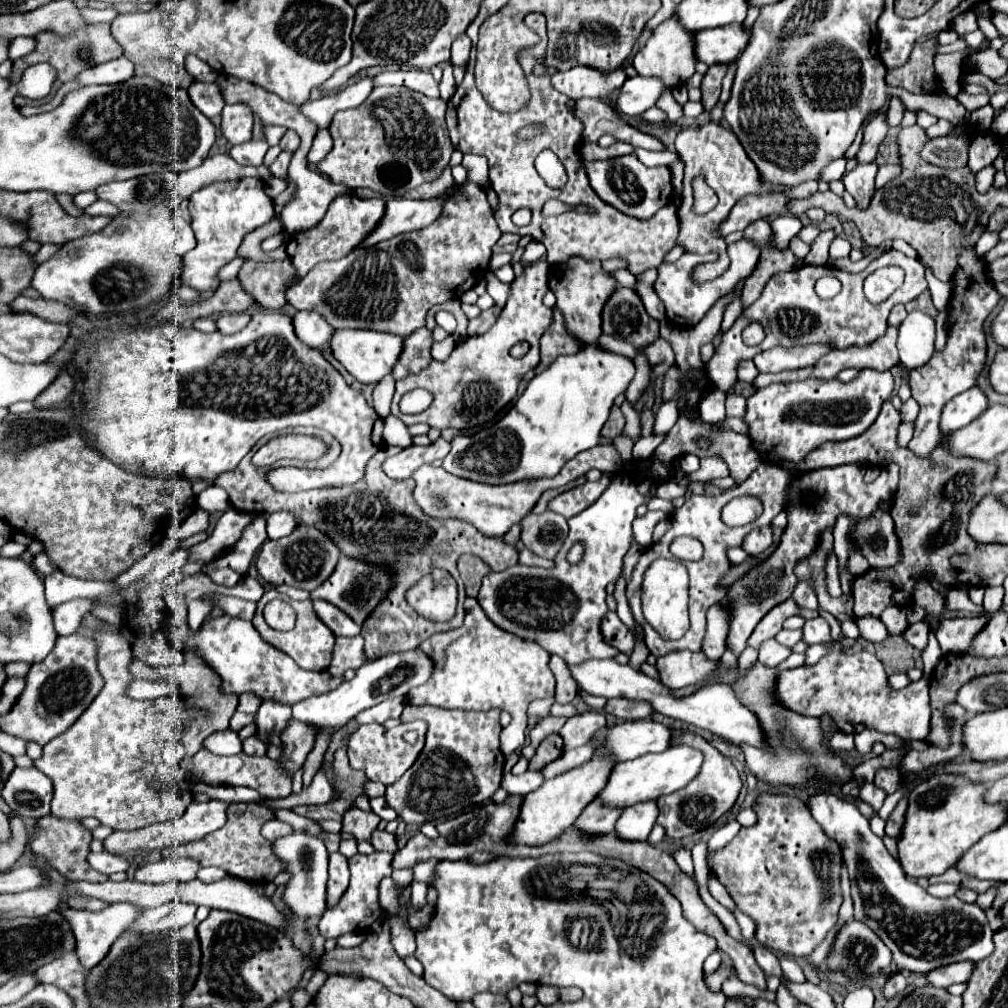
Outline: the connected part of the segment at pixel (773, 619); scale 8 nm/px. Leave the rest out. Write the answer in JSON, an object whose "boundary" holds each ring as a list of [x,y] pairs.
{"boundary":[[[787,599],[787,601],[779,603],[779,605],[775,605],[775,607],[759,621],[759,625],[755,627],[755,631],[753,631],[753,635],[749,637],[747,645],[753,647],[753,649],[757,649],[759,643],[763,643],[765,639],[775,637],[775,635],[781,631],[783,621],[785,621],[787,617],[793,617],[793,615],[799,615],[799,617],[803,617],[803,619],[811,619],[811,617],[817,617],[819,611],[817,611],[817,609],[801,609],[793,599]]]}

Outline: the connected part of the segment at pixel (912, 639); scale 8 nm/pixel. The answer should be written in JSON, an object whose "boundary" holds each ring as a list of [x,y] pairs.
{"boundary":[[[919,621],[919,623],[911,623],[905,633],[903,639],[913,645],[915,649],[925,649],[927,647],[927,635],[929,635],[929,623],[927,621]]]}

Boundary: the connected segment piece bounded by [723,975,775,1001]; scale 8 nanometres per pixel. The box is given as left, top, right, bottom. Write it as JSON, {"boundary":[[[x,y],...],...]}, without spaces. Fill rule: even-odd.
{"boundary":[[[731,975],[727,981],[723,983],[723,993],[729,995],[749,995],[749,997],[763,997],[769,1001],[775,1001],[775,993],[771,991],[757,991],[757,987],[747,987],[745,983],[741,983],[735,975]]]}

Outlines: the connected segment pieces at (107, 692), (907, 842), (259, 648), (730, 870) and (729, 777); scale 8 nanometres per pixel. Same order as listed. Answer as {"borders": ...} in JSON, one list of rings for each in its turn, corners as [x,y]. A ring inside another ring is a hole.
{"borders":[[[[81,623],[77,633],[95,641],[99,673],[101,673],[105,685],[103,685],[101,693],[95,697],[95,701],[89,705],[89,709],[85,709],[81,719],[77,719],[77,723],[73,723],[73,727],[69,731],[65,731],[65,735],[59,735],[57,739],[49,741],[43,747],[43,757],[39,761],[35,761],[35,767],[39,771],[43,771],[47,777],[51,777],[53,785],[55,785],[55,793],[53,793],[53,801],[51,801],[51,815],[55,815],[59,819],[95,817],[101,821],[101,825],[107,825],[115,831],[133,831],[133,829],[141,829],[151,823],[161,823],[161,821],[181,817],[183,811],[187,809],[187,805],[191,803],[191,793],[189,791],[185,791],[185,793],[181,793],[181,791],[157,793],[149,787],[149,781],[155,777],[155,771],[157,771],[155,763],[159,761],[161,747],[165,748],[165,764],[180,765],[181,768],[182,747],[184,746],[180,742],[180,734],[192,719],[197,718],[200,711],[185,707],[183,699],[179,695],[179,681],[175,675],[171,679],[151,681],[151,683],[174,681],[177,683],[175,695],[159,695],[155,699],[145,699],[151,701],[133,701],[133,699],[125,697],[125,687],[133,679],[127,671],[127,665],[133,657],[133,645],[141,643],[141,639],[151,637],[151,635],[144,635],[137,631],[138,636],[132,644],[131,655],[129,641],[117,631],[107,631],[105,627],[91,629]]],[[[941,773],[941,775],[935,775],[927,781],[923,781],[921,785],[917,785],[909,793],[909,807],[907,807],[907,813],[905,813],[905,823],[903,823],[903,829],[901,829],[899,839],[897,839],[899,863],[905,871],[905,875],[917,879],[917,877],[931,877],[931,875],[945,873],[983,835],[987,835],[989,831],[993,831],[993,829],[997,829],[1005,823],[1005,805],[985,803],[983,801],[983,791],[985,789],[987,789],[987,785],[977,785],[971,779],[967,779],[965,775],[945,775],[945,773]]],[[[172,577],[166,579],[166,592],[164,595],[167,610],[170,614],[163,622],[163,628],[167,630],[170,641],[181,639],[185,643],[183,653],[193,653],[199,655],[209,669],[213,669],[219,679],[221,679],[221,691],[231,693],[231,695],[241,695],[241,693],[255,693],[263,701],[275,699],[279,703],[297,703],[301,699],[321,695],[333,687],[337,687],[343,679],[341,677],[331,677],[329,673],[315,673],[315,671],[305,671],[293,663],[289,655],[283,651],[271,647],[265,643],[257,629],[251,625],[251,621],[245,619],[235,619],[229,615],[209,615],[199,629],[191,629],[187,623],[188,602],[183,594],[183,581],[175,582]],[[176,597],[184,598],[186,605],[172,606],[171,599]]],[[[759,793],[753,803],[753,811],[757,813],[757,823],[741,829],[731,843],[709,855],[709,871],[727,887],[735,905],[755,921],[755,937],[761,945],[789,957],[809,955],[835,927],[839,917],[837,913],[843,901],[839,889],[839,871],[843,861],[841,847],[821,831],[805,803],[795,795]]],[[[671,729],[671,745],[689,745],[695,747],[703,753],[703,765],[699,775],[681,791],[675,791],[673,795],[667,795],[665,799],[657,799],[659,805],[659,817],[657,817],[657,825],[661,825],[665,829],[667,837],[673,839],[683,839],[687,835],[693,835],[705,827],[709,827],[711,823],[715,823],[725,811],[729,811],[733,807],[733,803],[737,801],[737,795],[741,791],[741,777],[737,773],[737,769],[733,767],[731,759],[721,755],[703,735],[687,731],[687,729]]]]}

